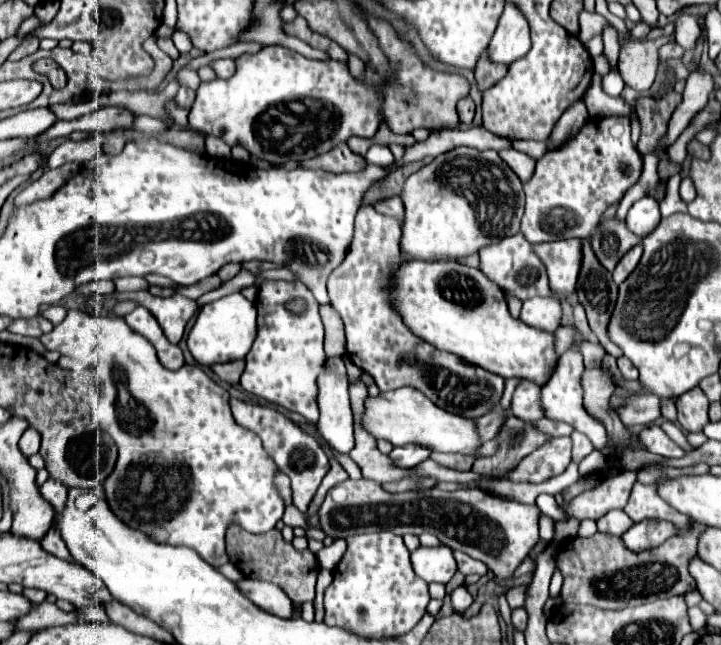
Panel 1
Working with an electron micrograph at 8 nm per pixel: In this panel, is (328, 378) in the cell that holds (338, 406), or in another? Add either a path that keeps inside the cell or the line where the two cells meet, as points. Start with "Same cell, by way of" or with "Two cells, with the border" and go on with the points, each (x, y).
Same cell, by way of (330, 392)

